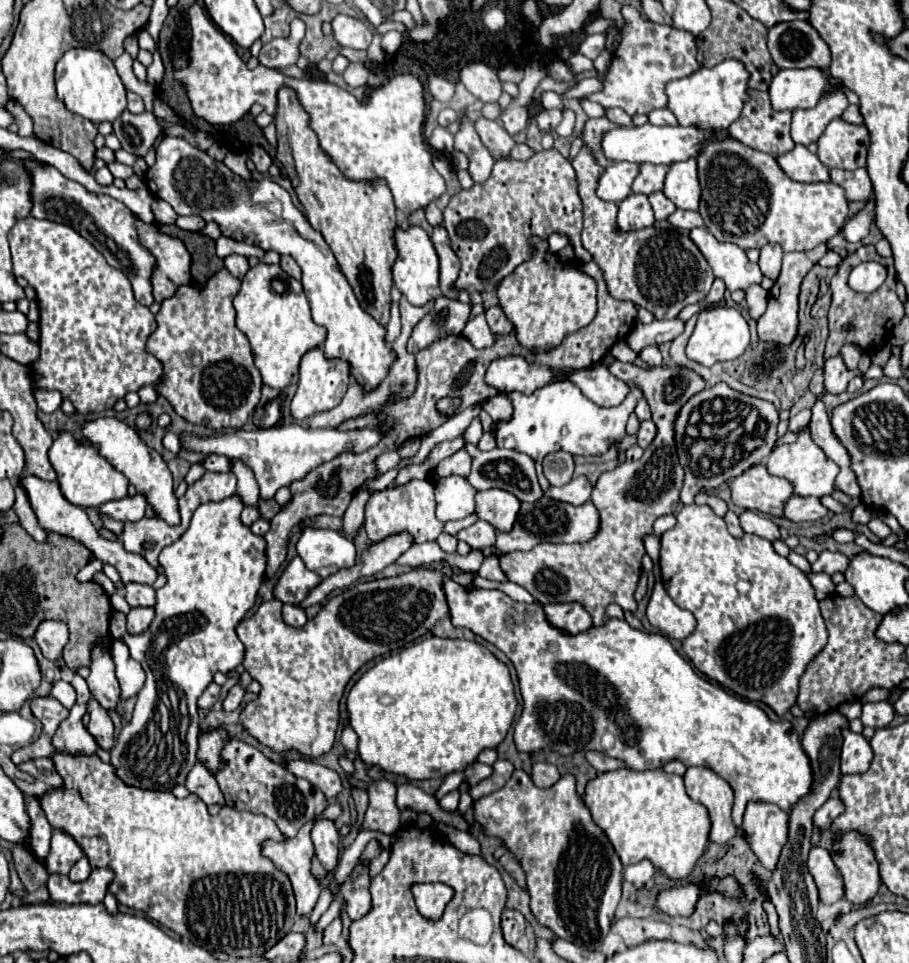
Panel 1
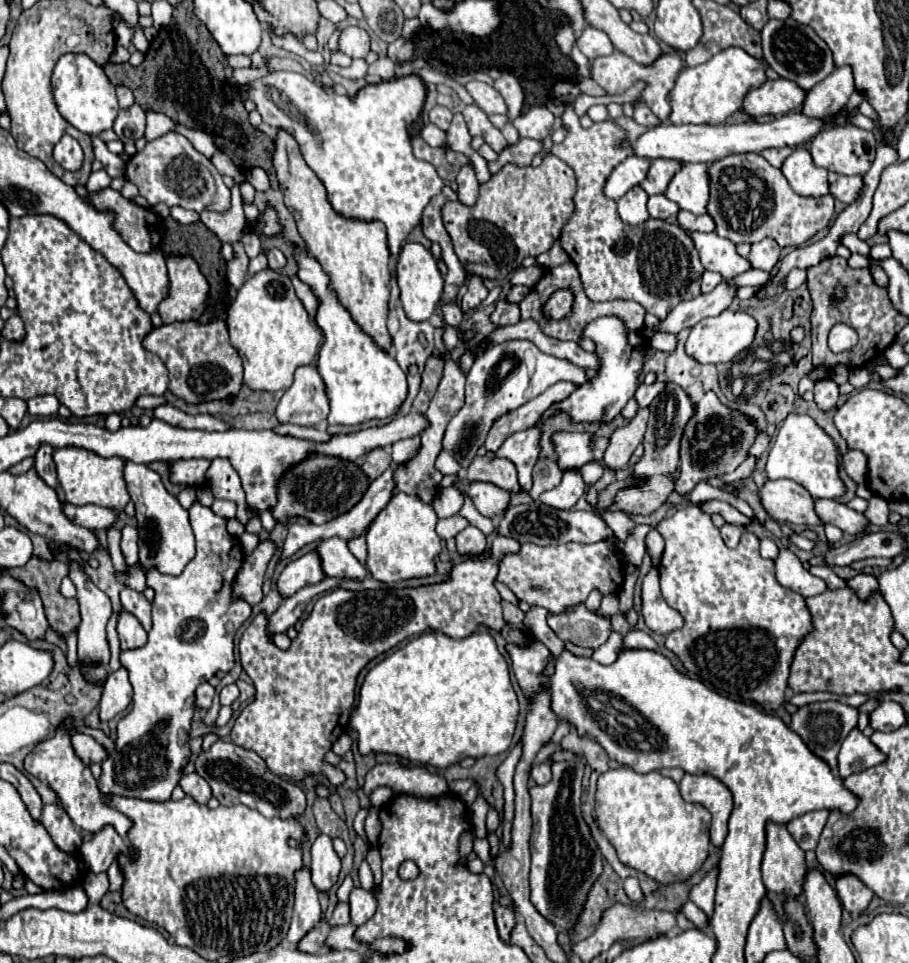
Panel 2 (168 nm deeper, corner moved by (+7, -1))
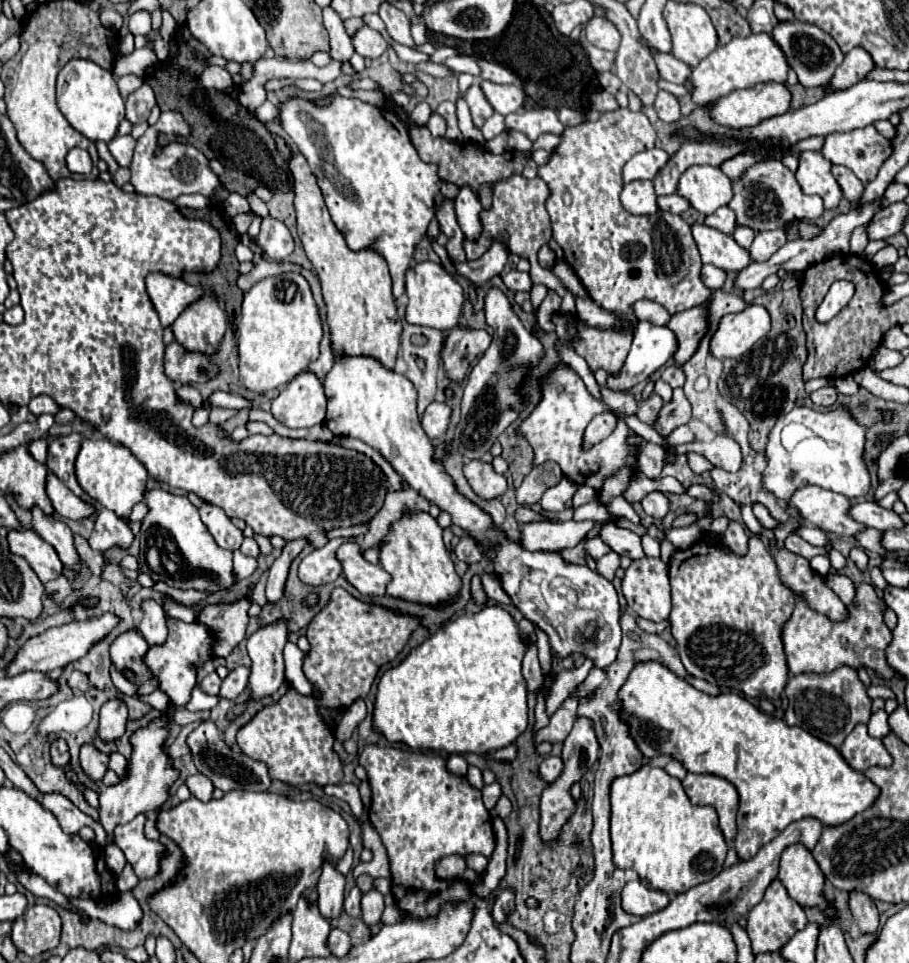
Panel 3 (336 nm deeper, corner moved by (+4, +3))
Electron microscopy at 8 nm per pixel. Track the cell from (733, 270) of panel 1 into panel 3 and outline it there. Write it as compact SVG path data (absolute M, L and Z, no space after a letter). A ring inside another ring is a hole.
M703 223L693 225L691 231L693 231L693 239L697 241L703 263L717 265L719 269L723 269L727 273L731 273L731 271L737 273L751 263L749 251L739 247L731 235L721 233Z

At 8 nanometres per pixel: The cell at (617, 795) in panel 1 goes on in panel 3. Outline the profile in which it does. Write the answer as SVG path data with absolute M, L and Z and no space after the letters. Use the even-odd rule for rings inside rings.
M649 765L611 783L611 841L617 867L635 869L653 889L665 893L683 893L709 881L723 871L727 855L715 807L693 805L679 779Z

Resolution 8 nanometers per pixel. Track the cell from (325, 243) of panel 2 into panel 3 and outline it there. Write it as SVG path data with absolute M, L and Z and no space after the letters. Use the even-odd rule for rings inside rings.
M301 153L291 155L289 169L295 181L297 233L323 287L333 351L341 355L371 355L377 357L387 369L393 369L399 351L401 321L397 317L395 299L391 293L387 263L379 257L379 253L375 253L375 249L363 249L363 253L347 249L347 241L343 241L343 233L335 229L317 179Z

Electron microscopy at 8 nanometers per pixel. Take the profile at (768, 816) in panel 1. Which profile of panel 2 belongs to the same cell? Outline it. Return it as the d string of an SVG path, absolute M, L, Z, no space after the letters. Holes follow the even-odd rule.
M768 825L766 853L762 861L762 881L768 891L798 897L806 877L804 851L784 825Z

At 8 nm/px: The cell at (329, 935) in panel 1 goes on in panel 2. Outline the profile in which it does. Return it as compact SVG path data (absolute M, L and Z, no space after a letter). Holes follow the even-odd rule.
M338 903L328 923L330 923L332 927L338 927L338 925L346 925L346 923L350 923L350 905L348 905L348 903Z

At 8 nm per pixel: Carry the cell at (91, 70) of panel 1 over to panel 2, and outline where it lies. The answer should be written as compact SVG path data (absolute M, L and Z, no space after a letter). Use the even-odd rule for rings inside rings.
M68 53L60 57L52 75L52 91L54 91L54 101L60 115L78 131L90 137L96 137L102 131L112 129L114 119L118 115L116 89L104 75L102 67L98 67L88 55Z

